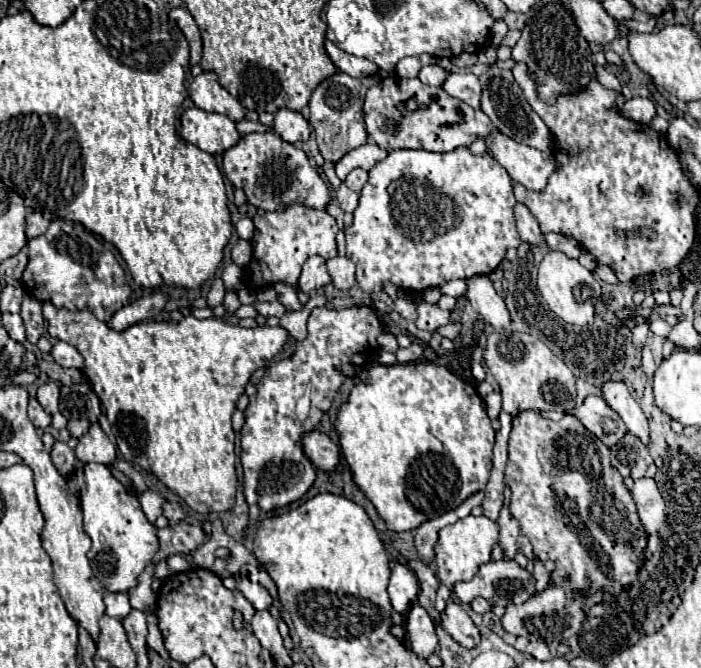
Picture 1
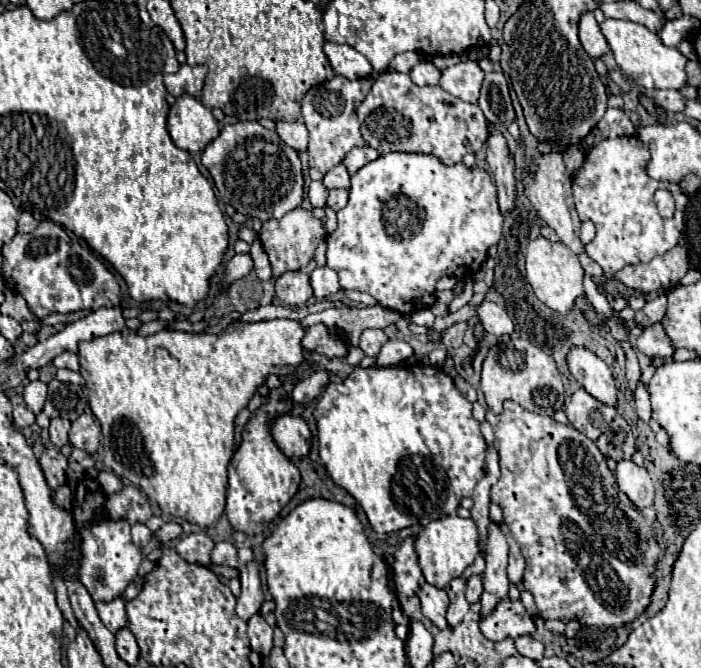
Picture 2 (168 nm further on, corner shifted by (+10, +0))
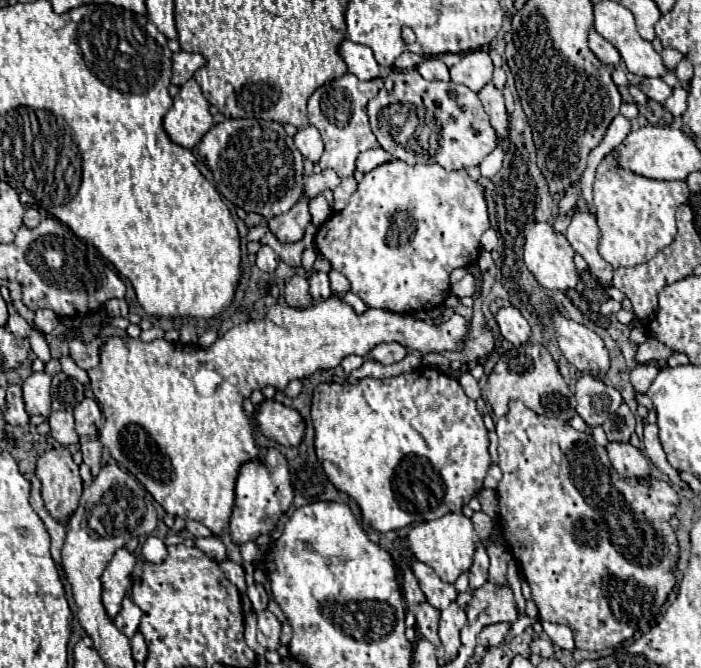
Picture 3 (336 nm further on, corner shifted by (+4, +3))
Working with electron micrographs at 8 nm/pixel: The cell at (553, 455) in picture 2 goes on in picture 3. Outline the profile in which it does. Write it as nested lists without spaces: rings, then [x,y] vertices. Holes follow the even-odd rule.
[[[511,402],[509,404],[509,412],[505,416],[501,416],[497,422],[497,436],[499,436],[499,468],[503,472],[503,478],[497,486],[497,496],[499,496],[499,526],[501,526],[501,536],[505,540],[507,550],[511,552],[511,556],[519,562],[521,572],[531,588],[531,596],[533,602],[539,610],[539,618],[543,622],[553,622],[553,624],[565,624],[573,630],[575,634],[575,646],[579,650],[605,650],[611,648],[615,644],[625,642],[627,638],[631,638],[637,630],[645,632],[655,624],[655,618],[661,610],[661,606],[665,604],[669,592],[675,586],[675,576],[673,576],[673,568],[677,566],[679,560],[679,544],[677,544],[677,534],[671,528],[669,520],[671,516],[677,512],[679,506],[679,496],[677,492],[663,480],[657,480],[653,476],[647,478],[619,478],[617,470],[611,466],[609,458],[607,458],[607,450],[603,446],[599,446],[591,434],[587,432],[577,432],[573,430],[569,424],[565,424],[559,418],[547,418],[541,414],[535,414],[531,408],[527,408],[523,402]]]

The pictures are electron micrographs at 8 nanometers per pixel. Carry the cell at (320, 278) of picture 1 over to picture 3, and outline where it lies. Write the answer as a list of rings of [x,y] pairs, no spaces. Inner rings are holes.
[[[301,274],[285,280],[285,302],[293,308],[307,308],[311,304],[309,296],[309,280]]]

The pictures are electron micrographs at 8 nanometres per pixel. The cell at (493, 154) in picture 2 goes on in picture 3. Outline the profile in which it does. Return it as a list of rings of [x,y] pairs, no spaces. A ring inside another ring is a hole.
[[[489,82],[487,86],[483,86],[483,90],[479,90],[479,98],[483,102],[485,112],[491,118],[491,126],[495,128],[497,136],[507,136],[507,112],[501,90],[495,88],[493,82]]]

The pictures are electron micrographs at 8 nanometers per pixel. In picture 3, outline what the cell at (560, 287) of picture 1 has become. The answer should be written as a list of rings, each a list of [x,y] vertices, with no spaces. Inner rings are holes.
[[[537,222],[525,234],[525,246],[523,246],[525,266],[543,288],[565,292],[565,290],[577,286],[579,274],[577,274],[577,268],[573,264],[573,254],[575,254],[575,250],[567,242],[567,238],[561,232],[557,232],[549,222]]]

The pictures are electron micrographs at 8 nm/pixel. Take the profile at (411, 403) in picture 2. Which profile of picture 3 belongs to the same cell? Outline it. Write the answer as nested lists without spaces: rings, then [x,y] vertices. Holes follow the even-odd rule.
[[[417,368],[409,374],[401,374],[395,378],[383,378],[383,380],[375,380],[375,378],[363,378],[357,384],[337,384],[337,382],[325,382],[319,384],[313,392],[313,406],[311,406],[311,420],[313,420],[313,430],[315,431],[315,452],[317,458],[323,466],[323,472],[327,474],[327,478],[333,482],[333,486],[341,492],[345,492],[349,498],[353,498],[357,502],[357,506],[361,508],[361,516],[363,522],[367,522],[371,528],[375,528],[377,532],[389,532],[389,530],[399,530],[403,526],[409,526],[413,522],[429,522],[435,518],[441,518],[449,512],[459,514],[463,504],[469,504],[469,500],[481,490],[483,486],[483,478],[487,474],[487,468],[491,466],[491,458],[489,458],[489,438],[487,438],[487,428],[483,424],[481,414],[475,408],[475,400],[471,400],[461,384],[455,378],[449,378],[445,374],[441,374],[435,368]]]

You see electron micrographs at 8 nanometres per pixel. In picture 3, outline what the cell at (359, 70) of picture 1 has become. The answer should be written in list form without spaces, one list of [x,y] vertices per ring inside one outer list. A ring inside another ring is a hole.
[[[345,40],[339,48],[339,54],[343,56],[349,72],[355,74],[359,80],[379,78],[379,64],[377,64],[373,50],[369,46]]]

